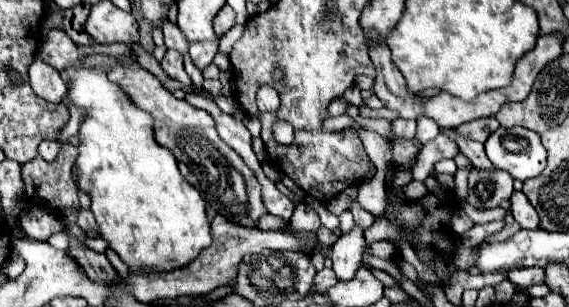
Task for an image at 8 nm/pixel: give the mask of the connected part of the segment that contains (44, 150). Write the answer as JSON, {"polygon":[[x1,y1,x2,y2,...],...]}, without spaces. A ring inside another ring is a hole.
{"polygon":[[45,140,41,146,39,146,39,156,43,156,47,162,53,162,57,158,57,152,61,152,63,144,57,142,57,140]]}

